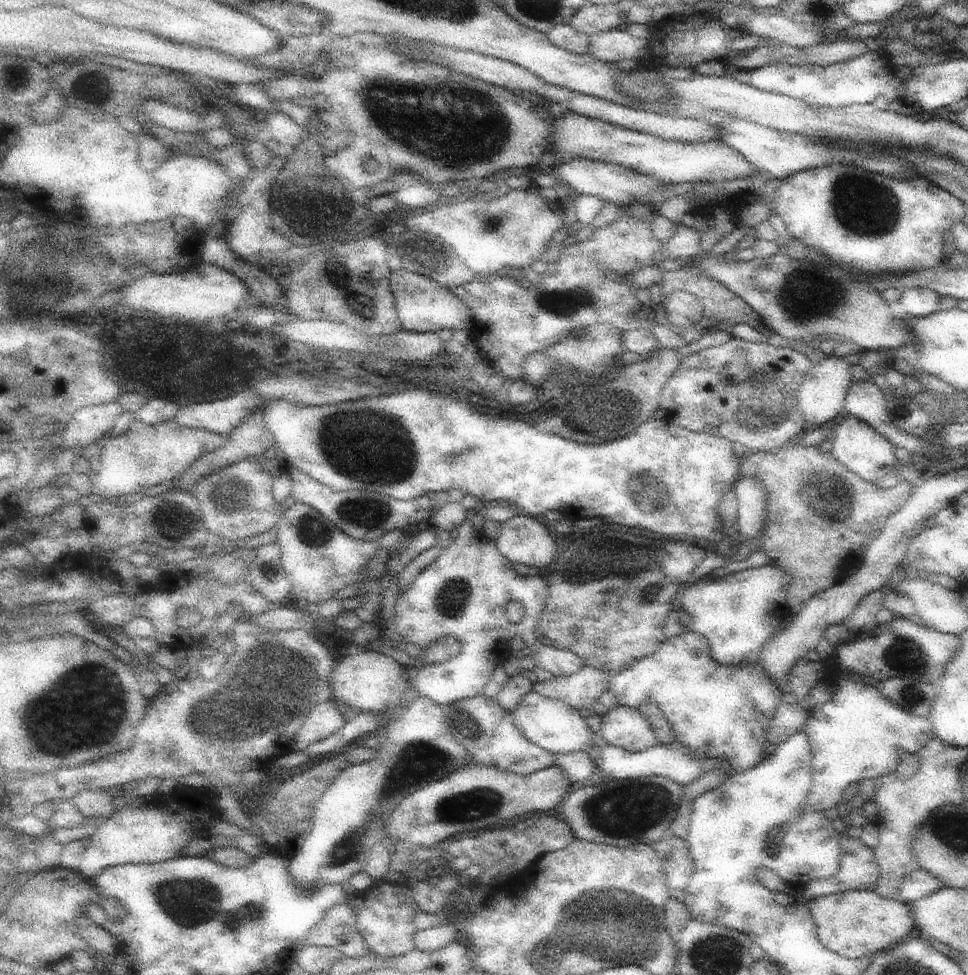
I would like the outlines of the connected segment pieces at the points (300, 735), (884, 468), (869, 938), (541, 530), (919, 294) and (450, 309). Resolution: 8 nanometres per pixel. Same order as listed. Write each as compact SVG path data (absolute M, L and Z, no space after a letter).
M334 699L317 704L304 721L302 728L293 736L291 750L306 750L310 745L338 732L346 722L337 705L338 702Z
M846 410L844 412L847 413L844 420L832 425L834 439L832 440L831 451L833 455L861 479L871 483L882 480L888 474L893 474L896 462L896 456L894 456L896 447L867 422L850 415Z
M847 890L831 895L817 896L804 902L816 923L820 942L829 951L847 959L872 958L875 953L889 950L902 941L910 938L909 934L916 926L914 913L909 903L901 898L887 899L876 891Z
M524 513L501 524L495 540L496 548L509 561L544 568L554 564L556 544L541 518Z
M929 288L904 289L896 309L910 317L925 317L940 311L941 295Z
M406 270L391 271L390 284L399 320L404 330L425 333L440 329L462 329L473 335L475 320L466 303L443 284L430 277Z

